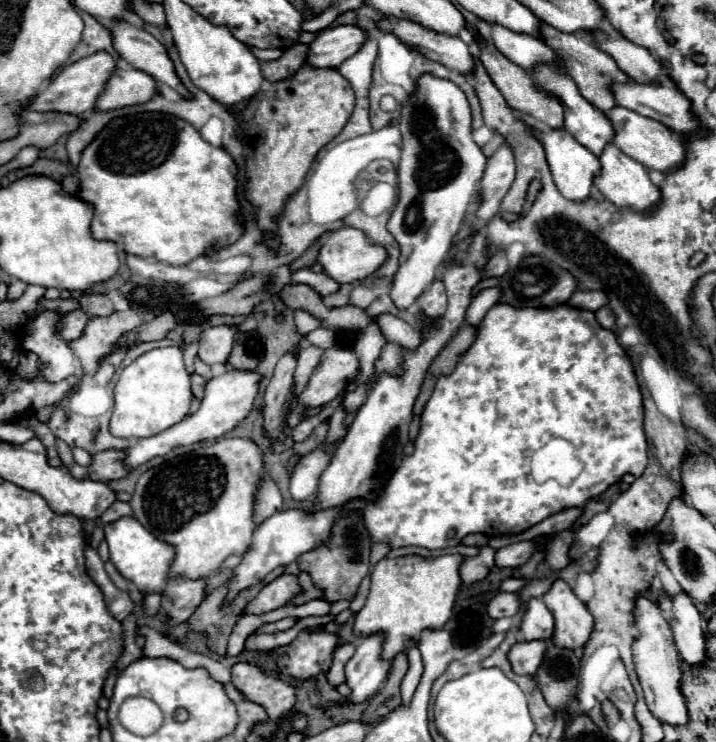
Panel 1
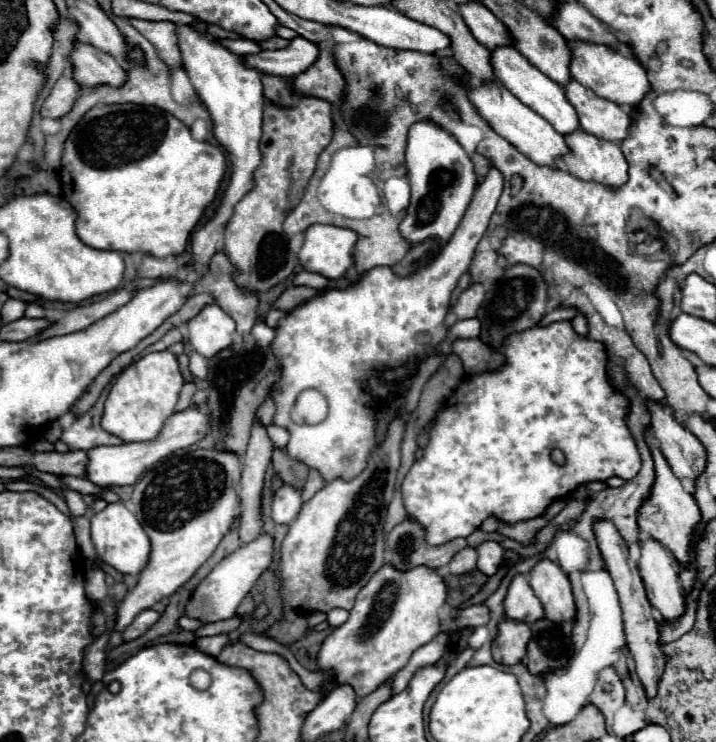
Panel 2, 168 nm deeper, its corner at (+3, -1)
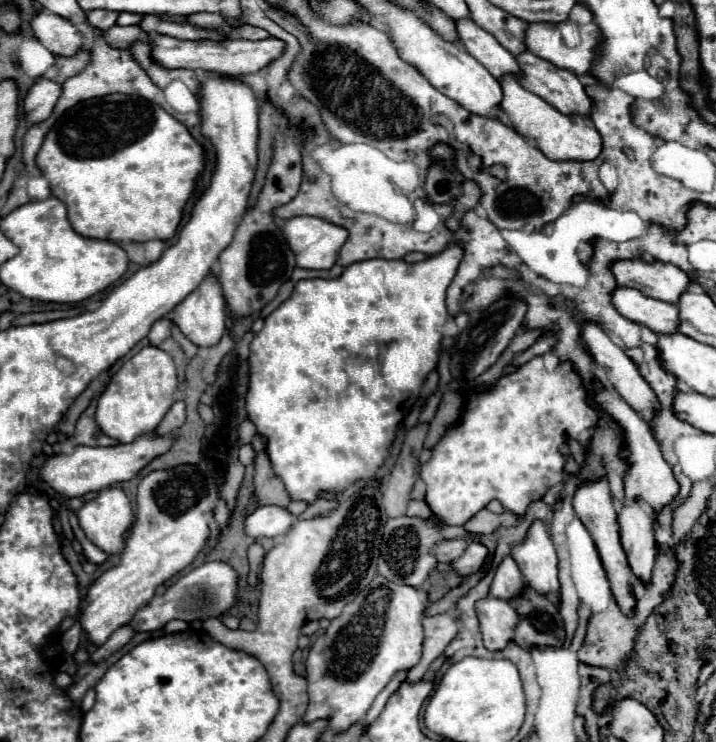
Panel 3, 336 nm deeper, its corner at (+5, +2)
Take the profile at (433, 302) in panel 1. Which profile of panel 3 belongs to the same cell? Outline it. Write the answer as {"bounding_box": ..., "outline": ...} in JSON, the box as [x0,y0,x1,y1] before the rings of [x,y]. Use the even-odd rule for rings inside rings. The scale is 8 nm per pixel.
{"bounding_box":[246,242,464,502],"outline":[[[450,242],[442,254],[436,254],[432,258],[426,258],[416,264],[406,264],[404,260],[384,260],[384,258],[372,258],[366,262],[356,262],[348,266],[340,278],[334,280],[300,280],[296,282],[296,288],[292,296],[282,302],[266,320],[264,328],[254,336],[250,344],[250,388],[246,396],[246,410],[250,420],[256,424],[258,434],[268,438],[266,452],[270,456],[270,462],[274,466],[274,472],[282,478],[286,484],[286,490],[290,492],[292,500],[306,500],[314,502],[320,490],[344,490],[356,480],[368,480],[372,478],[378,468],[384,464],[384,458],[388,454],[388,448],[394,440],[394,430],[406,416],[406,410],[412,408],[416,402],[422,382],[430,370],[438,364],[438,348],[442,338],[442,326],[446,324],[448,312],[446,312],[446,290],[450,282],[456,276],[456,270],[460,266],[460,260],[464,256],[464,248],[460,242]]]}

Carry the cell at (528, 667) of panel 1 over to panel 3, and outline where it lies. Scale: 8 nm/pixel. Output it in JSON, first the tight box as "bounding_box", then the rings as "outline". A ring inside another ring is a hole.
{"bounding_box":[476,596,518,652],"outline":[[[488,596],[476,604],[476,610],[478,610],[478,618],[480,618],[480,630],[484,636],[484,646],[492,652],[504,650],[514,640],[514,626],[518,626],[518,614],[514,614],[514,606],[506,600]]]}

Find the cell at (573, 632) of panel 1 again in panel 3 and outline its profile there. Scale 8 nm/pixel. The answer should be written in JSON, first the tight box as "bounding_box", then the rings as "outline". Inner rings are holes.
{"bounding_box":[512,520,560,596],"outline":[[[536,520],[532,524],[526,540],[512,548],[512,558],[524,574],[526,584],[534,586],[538,594],[554,592],[556,596],[560,596],[558,558],[544,522]]]}

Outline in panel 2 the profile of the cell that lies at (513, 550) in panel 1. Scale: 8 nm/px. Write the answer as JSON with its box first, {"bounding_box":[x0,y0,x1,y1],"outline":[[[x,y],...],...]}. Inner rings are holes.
{"bounding_box":[476,541,504,575],"outline":[[[486,541],[478,545],[476,551],[478,551],[478,561],[476,561],[478,571],[482,571],[484,575],[494,575],[502,563],[504,549],[496,541]]]}

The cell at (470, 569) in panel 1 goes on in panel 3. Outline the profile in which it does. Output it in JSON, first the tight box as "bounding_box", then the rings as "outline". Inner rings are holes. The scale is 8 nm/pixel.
{"bounding_box":[432,540,468,564],"outline":[[[444,540],[442,544],[432,548],[432,554],[438,558],[438,562],[452,564],[454,558],[460,558],[464,554],[466,546],[468,546],[466,540]]]}

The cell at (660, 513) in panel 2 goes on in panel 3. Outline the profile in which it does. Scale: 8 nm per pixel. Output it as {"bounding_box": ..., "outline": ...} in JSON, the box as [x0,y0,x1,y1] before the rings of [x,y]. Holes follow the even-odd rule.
{"bounding_box":[596,386,680,516],"outline":[[[598,386],[596,388],[596,402],[614,418],[622,424],[624,428],[624,440],[626,440],[626,448],[622,450],[622,458],[626,458],[630,462],[630,470],[624,478],[624,488],[626,488],[626,500],[628,502],[636,502],[636,500],[642,500],[646,502],[650,508],[652,508],[652,514],[658,516],[666,504],[670,504],[678,492],[680,492],[680,486],[674,478],[674,472],[672,472],[672,466],[664,460],[662,452],[660,452],[660,444],[658,440],[652,436],[652,430],[650,426],[642,420],[642,416],[632,410],[618,394],[614,394],[612,390],[604,388],[604,386]]]}

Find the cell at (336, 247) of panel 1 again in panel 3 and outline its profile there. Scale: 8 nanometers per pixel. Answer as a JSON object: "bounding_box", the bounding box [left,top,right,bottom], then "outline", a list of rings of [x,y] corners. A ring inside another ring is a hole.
{"bounding_box":[282,216,348,270],"outline":[[[314,216],[290,218],[282,232],[296,254],[296,264],[310,270],[330,270],[348,238],[342,226],[334,226],[332,222]]]}

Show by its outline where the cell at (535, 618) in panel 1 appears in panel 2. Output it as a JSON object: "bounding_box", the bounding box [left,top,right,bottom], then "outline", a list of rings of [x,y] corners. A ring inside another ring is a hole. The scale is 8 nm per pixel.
{"bounding_box":[504,573,544,623],"outline":[[[520,573],[514,575],[508,587],[508,593],[504,597],[504,611],[506,611],[506,617],[516,621],[526,621],[526,623],[536,621],[536,617],[544,617],[544,609],[538,597],[532,593],[528,579]]]}

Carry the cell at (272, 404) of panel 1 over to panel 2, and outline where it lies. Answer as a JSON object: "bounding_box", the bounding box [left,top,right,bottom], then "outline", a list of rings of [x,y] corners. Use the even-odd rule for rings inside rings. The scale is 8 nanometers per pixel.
{"bounding_box":[240,425,272,543],"outline":[[[262,425],[252,427],[248,451],[244,455],[244,469],[242,469],[242,481],[240,481],[240,539],[242,543],[254,541],[262,531],[260,521],[260,493],[264,485],[264,473],[272,459],[272,441],[266,435],[266,429]]]}

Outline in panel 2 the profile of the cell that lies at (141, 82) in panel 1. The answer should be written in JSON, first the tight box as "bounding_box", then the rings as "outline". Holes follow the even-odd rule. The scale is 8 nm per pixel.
{"bounding_box":[70,41,126,87],"outline":[[[74,41],[70,65],[80,87],[92,87],[98,83],[122,85],[126,81],[124,67],[118,65],[112,55],[102,53],[100,49],[82,41]]]}

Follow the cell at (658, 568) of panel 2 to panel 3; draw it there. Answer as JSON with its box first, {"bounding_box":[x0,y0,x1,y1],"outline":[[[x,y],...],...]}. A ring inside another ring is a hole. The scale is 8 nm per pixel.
{"bounding_box":[618,502,658,584],"outline":[[[626,502],[618,514],[618,524],[620,540],[634,576],[642,584],[650,584],[658,556],[658,544],[652,530],[652,510],[644,502]]]}

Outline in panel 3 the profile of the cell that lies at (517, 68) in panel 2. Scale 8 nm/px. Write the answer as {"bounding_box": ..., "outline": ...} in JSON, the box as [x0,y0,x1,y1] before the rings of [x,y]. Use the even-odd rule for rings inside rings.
{"bounding_box":[456,18,522,80],"outline":[[[470,18],[468,20],[458,20],[456,22],[460,42],[468,54],[472,54],[496,80],[504,76],[520,76],[522,70],[516,62],[516,58],[500,46],[500,42],[482,30],[478,24],[474,24]]]}

